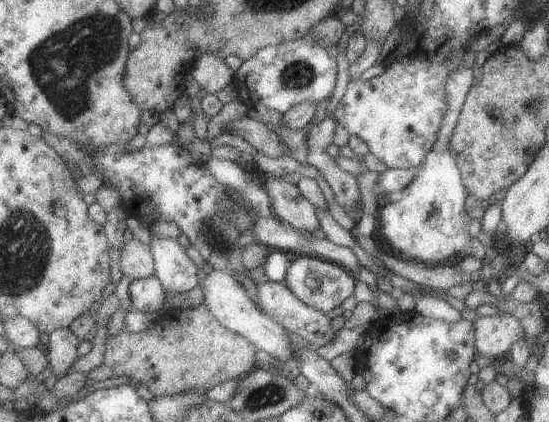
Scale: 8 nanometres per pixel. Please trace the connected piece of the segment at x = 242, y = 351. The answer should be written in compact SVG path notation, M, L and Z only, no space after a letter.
M208 303L186 311L175 311L155 329L140 333L124 331L110 337L103 365L90 373L91 386L102 380L126 376L146 384L155 397L176 397L191 391L209 392L235 379L244 379L257 368L259 349L249 339L228 329L212 313Z

